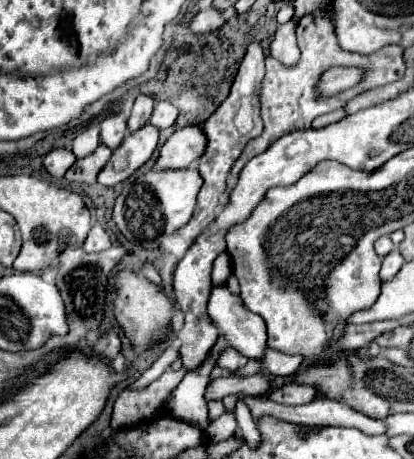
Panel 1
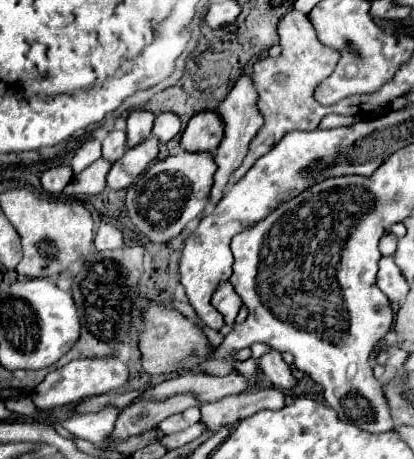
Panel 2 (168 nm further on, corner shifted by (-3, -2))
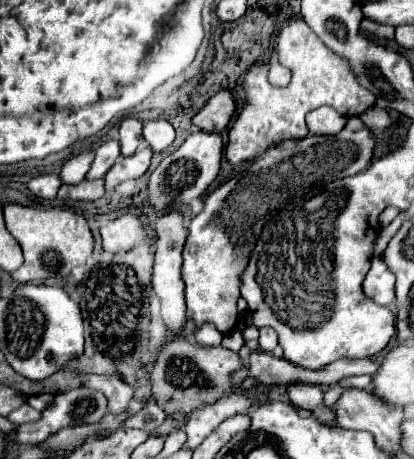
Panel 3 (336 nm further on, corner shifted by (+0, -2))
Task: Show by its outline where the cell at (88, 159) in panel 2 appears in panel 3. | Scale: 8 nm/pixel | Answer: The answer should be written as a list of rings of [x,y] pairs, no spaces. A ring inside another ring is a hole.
[[[92,152],[78,154],[78,156],[70,158],[70,160],[62,166],[62,172],[60,172],[62,184],[78,184],[78,182],[82,182],[84,176],[86,176],[86,172],[90,170],[92,160],[94,160],[94,154],[92,154]]]

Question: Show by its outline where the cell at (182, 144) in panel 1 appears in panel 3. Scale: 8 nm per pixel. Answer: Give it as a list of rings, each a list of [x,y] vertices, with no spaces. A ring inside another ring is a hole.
[[[220,90],[206,102],[206,106],[194,116],[192,122],[204,132],[222,132],[230,122],[234,110],[236,110],[236,102],[232,92]]]

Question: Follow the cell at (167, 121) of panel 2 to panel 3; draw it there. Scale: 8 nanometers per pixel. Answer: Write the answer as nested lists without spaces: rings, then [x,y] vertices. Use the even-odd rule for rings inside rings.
[[[166,120],[146,122],[144,124],[144,140],[154,152],[162,152],[174,142],[174,128]]]

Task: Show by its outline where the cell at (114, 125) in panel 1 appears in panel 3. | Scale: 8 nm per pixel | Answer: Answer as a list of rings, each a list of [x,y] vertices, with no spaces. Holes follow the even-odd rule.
[[[108,140],[108,142],[104,142],[104,144],[96,150],[96,158],[94,158],[92,168],[90,168],[90,172],[86,174],[86,178],[88,178],[88,180],[94,180],[94,178],[106,176],[106,172],[112,168],[112,164],[116,162],[118,156],[120,156],[120,144],[118,144],[118,140]]]

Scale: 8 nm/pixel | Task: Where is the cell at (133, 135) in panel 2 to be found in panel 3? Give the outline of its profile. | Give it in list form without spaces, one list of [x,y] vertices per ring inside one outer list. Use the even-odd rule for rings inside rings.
[[[124,118],[120,124],[120,150],[122,156],[134,154],[142,146],[142,122],[138,118]]]

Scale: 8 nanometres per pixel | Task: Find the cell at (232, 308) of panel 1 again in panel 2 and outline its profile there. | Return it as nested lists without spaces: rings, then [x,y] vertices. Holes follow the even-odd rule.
[[[269,350],[267,354],[263,354],[263,356],[257,360],[257,366],[259,366],[261,372],[265,374],[265,378],[271,380],[277,388],[287,390],[287,388],[293,388],[293,386],[295,386],[295,378],[291,376],[289,366],[283,362],[281,352]]]

